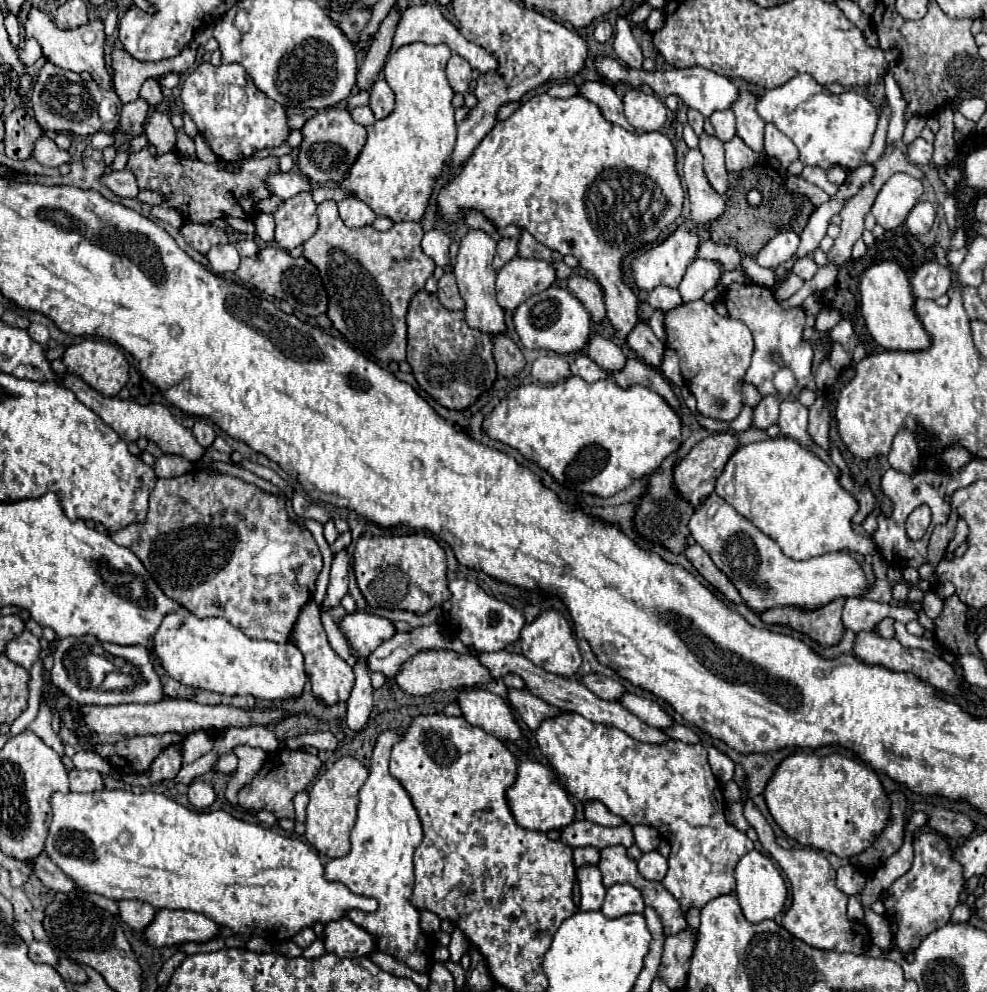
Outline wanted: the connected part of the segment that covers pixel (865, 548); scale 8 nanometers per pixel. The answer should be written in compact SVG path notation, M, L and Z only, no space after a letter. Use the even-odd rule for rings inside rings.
M775 437L737 447L727 461L723 473L715 481L715 493L723 497L739 515L749 519L757 529L771 537L791 559L803 561L833 551L851 551L861 555L876 552L870 537L857 535L851 529L851 517L857 513L857 503L853 503L853 495L849 495L849 491L839 485L837 475L817 455L801 447L795 439Z

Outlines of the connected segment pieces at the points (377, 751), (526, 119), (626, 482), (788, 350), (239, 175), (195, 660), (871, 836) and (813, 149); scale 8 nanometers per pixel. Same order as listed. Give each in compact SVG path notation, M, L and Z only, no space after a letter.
M383 731L377 737L369 777L359 791L361 803L351 831L351 851L325 865L325 879L345 883L355 895L375 897L379 901L375 913L347 913L347 917L375 937L379 951L409 965L417 973L429 973L435 947L431 947L429 935L421 931L421 913L409 901L413 893L413 851L423 841L423 829L407 791L395 777L389 777L389 753L397 739L401 735L395 731Z
M543 93L521 103L509 119L495 123L461 171L441 187L435 207L443 223L457 223L465 209L475 209L497 227L517 225L549 249L573 255L603 287L607 319L615 327L617 337L625 339L637 323L639 299L623 281L621 261L639 245L659 241L659 235L683 213L683 201L685 189L675 167L675 147L667 135L659 131L631 133L609 123L595 103L579 95L553 99Z
M569 377L565 381L559 381L559 383L553 383L553 385L535 385L535 383L529 383L529 385L523 385L515 391L511 391L497 407L495 411L485 419L483 423L483 429L485 433L491 437L491 439L497 439L505 445L511 445L515 447L517 451L521 451L529 461L537 463L539 467L543 467L545 471L549 471L561 485L569 485L569 487L577 487L577 491L583 491L583 493L593 493L593 495L599 495L599 497L611 497L615 493L619 493L621 489L629 487L635 479L641 479L645 475L651 475L655 469L659 469L659 465L669 457L673 455L679 447L681 447L681 417L679 413L655 391L643 387L643 385L631 385L627 389L619 387L615 381L611 379L603 379L603 381L595 381L595 383L587 383L585 379L581 377Z
M733 283L727 287L725 293L725 305L729 311L731 319L739 319L743 323L747 323L749 331L753 333L753 341L755 341L755 351L753 351L753 359L751 365L745 373L745 381L753 383L761 395L777 395L775 387L773 387L773 375L777 373L779 367L789 367L795 373L797 385L793 389L791 395L787 395L789 401L797 401L799 393L803 389L811 389L815 391L815 379L811 373L811 363L813 363L813 347L809 341L803 341L803 329L805 329L805 311L799 307L799 325L797 325L797 307L783 311L779 307L779 303L773 299L769 289L763 289L759 285L739 285Z
M153 145L149 149L143 149L139 153L133 153L129 157L127 169L131 169L137 177L139 189L155 189L161 191L167 201L163 207L179 209L185 221L191 223L209 223L211 219L221 219L221 217L241 217L241 219L253 219L257 213L255 203L259 199L269 197L269 189L263 185L265 175L269 171L279 171L277 169L277 157L265 157L265 159L245 159L245 161L233 161L233 167L241 167L241 171L233 173L221 167L223 161L215 163L203 163L203 161L191 161L187 157L181 157L177 149L155 157Z
M185 607L167 613L153 635L151 653L169 677L187 685L223 695L253 695L257 699L299 697L307 681L303 653L293 643L249 639L223 617L199 619Z
M795 753L777 767L765 789L765 801L773 819L789 837L801 845L811 845L815 849L835 853L837 857L853 857L863 853L885 829L891 807L891 801L871 767L843 755L817 757L811 753Z
M807 73L795 75L785 85L759 95L757 113L765 123L773 123L795 143L803 165L817 165L821 169L833 165L841 165L847 171L857 169L863 163L877 127L877 109L871 101L855 91L845 91L841 97L831 95L827 87L819 85Z

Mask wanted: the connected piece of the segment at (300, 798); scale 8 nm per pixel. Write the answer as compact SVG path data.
M301 791L301 793L297 793L295 795L295 811L297 811L297 821L299 823L303 823L305 821L305 809L307 809L307 801L309 801L309 795L305 793L305 791Z

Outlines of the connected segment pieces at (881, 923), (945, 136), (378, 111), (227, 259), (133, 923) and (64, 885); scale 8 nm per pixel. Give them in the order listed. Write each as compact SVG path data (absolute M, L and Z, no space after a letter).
M865 909L865 921L871 933L871 941L873 945L877 945L881 951L889 953L889 945L891 945L891 925L883 915L873 913L871 909Z
M943 109L939 113L939 125L941 129L935 135L935 153L933 153L933 165L941 167L941 165L949 165L955 157L955 141L953 141L953 109Z
M379 75L379 79L373 83L373 87L369 91L369 99L371 99L369 107L371 107L371 111L373 111L373 115L377 119L383 119L383 117L387 117L393 111L395 95L393 95L393 91L387 85L383 75Z
M215 245L211 247L211 251L207 253L207 259L213 267L215 273L223 275L223 273L233 273L237 271L239 263L241 263L241 257L237 253L237 249L233 245Z
M119 901L119 915L125 925L129 925L135 931L143 931L155 917L155 907L143 901Z
M45 853L33 857L29 863L33 865L33 871L37 873L39 881L41 881L45 887L49 887L49 889L53 889L53 891L67 893L67 895L77 889L77 885L75 885L71 879L65 879L65 875L61 875L61 869L59 869Z

